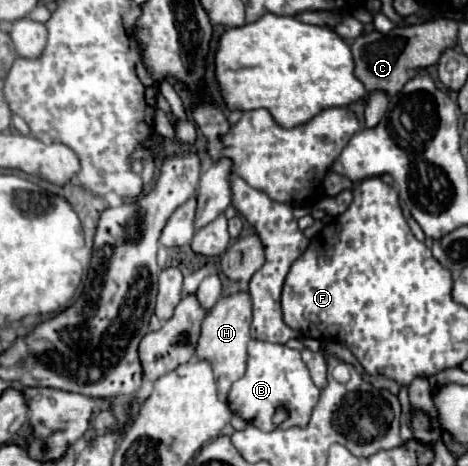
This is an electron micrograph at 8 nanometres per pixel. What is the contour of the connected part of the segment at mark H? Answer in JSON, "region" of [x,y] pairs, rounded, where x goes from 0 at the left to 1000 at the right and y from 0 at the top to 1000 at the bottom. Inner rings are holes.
{"region":[[[509,627],[500,635],[470,639],[462,657],[440,674],[432,691],[432,712],[419,742],[419,768],[449,777],[457,811],[466,820],[466,854],[483,863],[491,828],[521,807],[530,777],[530,730],[534,730],[534,691],[538,691],[538,644],[530,627]]]}

